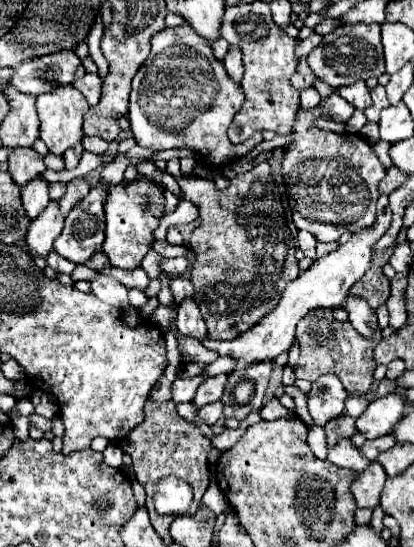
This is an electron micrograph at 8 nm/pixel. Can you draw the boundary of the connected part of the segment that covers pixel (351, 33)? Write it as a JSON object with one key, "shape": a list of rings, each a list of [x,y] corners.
{"shape":[[[342,24],[334,32],[326,34],[322,38],[322,44],[314,48],[308,56],[310,68],[316,72],[316,76],[338,88],[348,86],[356,80],[366,80],[370,76],[382,76],[386,72],[384,68],[384,52],[380,44],[380,24]]]}

